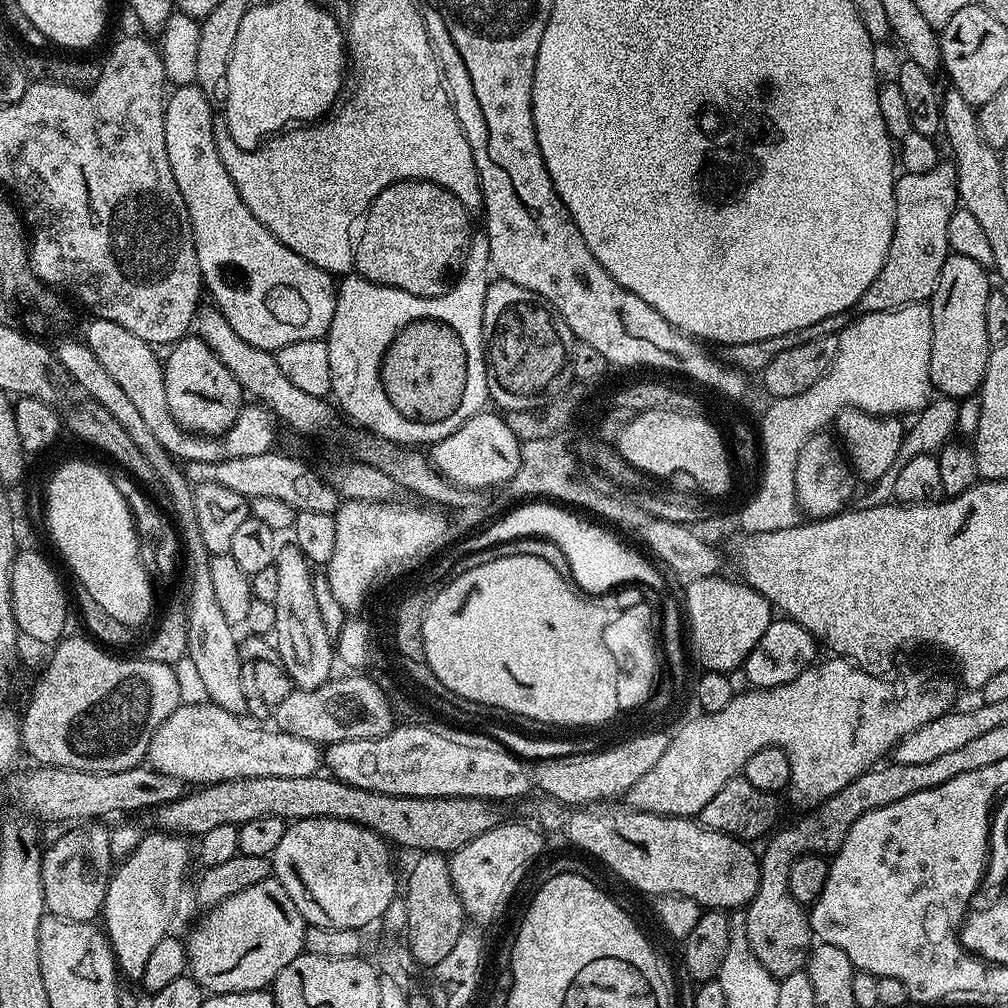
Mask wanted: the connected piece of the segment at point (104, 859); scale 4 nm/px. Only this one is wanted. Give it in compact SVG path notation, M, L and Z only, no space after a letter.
M100 822L77 823L69 827L72 828L69 832L62 833L49 848L43 849L40 858L40 873L42 874L42 894L47 915L87 924L95 921L103 913L108 880L114 871L114 858L110 854L109 829L103 828L102 825L103 823Z

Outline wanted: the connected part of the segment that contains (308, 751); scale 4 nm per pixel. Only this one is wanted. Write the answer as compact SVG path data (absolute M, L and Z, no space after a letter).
M209 702L181 703L150 738L147 763L155 772L170 774L185 786L242 778L306 778L321 771L321 745L271 727L251 728L246 720Z

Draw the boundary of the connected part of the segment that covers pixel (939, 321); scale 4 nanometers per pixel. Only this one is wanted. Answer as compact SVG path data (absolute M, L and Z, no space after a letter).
M952 254L949 255L947 262L942 266L942 274L938 274L938 286L934 290L932 299L930 301L930 307L932 309L932 341L930 342L930 382L933 389L937 393L940 392L944 396L953 396L953 401L959 402L964 399L965 396L977 395L980 391L980 383L984 381L984 375L986 374L986 366L988 365L988 353L990 351L990 345L988 342L988 335L986 334L986 298L990 291L990 285L988 285L988 275L990 276L989 269L984 268L978 262L972 261L971 258L962 258L961 256Z

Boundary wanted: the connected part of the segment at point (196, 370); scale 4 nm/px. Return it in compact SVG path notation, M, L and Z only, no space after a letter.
M189 334L183 340L171 345L172 352L163 361L164 385L166 386L166 406L180 427L187 432L201 436L220 436L238 418L241 408L246 403L246 393L240 383L218 362L218 354L206 346L200 337Z

